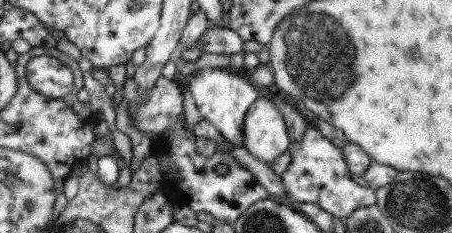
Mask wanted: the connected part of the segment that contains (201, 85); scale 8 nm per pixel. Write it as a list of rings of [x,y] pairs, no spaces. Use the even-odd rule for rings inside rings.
[[[220,67],[196,69],[192,71],[187,88],[199,114],[213,124],[227,142],[244,142],[244,118],[249,106],[258,98],[258,91],[242,73],[230,73]]]

